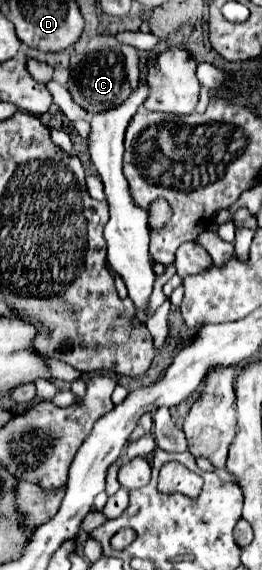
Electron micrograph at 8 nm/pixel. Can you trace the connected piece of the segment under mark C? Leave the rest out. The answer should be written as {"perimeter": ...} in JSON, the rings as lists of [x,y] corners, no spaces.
{"perimeter":[[[108,42],[100,48],[92,48],[76,66],[70,68],[68,92],[72,100],[82,106],[90,114],[98,114],[102,110],[112,110],[126,102],[126,98],[138,88],[140,80],[140,60],[138,52],[132,46]]]}

